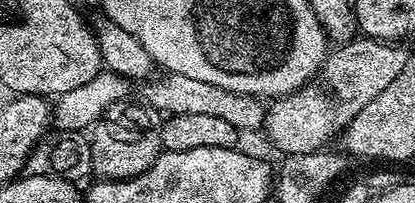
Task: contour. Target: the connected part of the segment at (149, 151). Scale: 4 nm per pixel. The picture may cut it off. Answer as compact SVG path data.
M119 101L103 113L92 131L90 152L93 174L102 181L134 179L158 160L162 154L163 116L145 102Z

